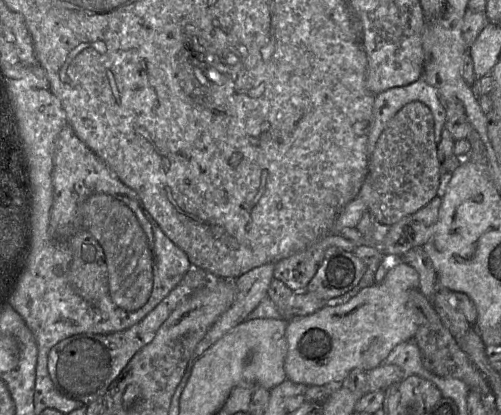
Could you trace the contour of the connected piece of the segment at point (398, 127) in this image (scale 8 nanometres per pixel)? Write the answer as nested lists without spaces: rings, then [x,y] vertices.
[[[412,101],[401,108],[380,135],[370,156],[368,172],[358,196],[367,204],[368,211],[378,223],[390,226],[424,207],[437,196],[440,174],[434,117],[424,103]]]

